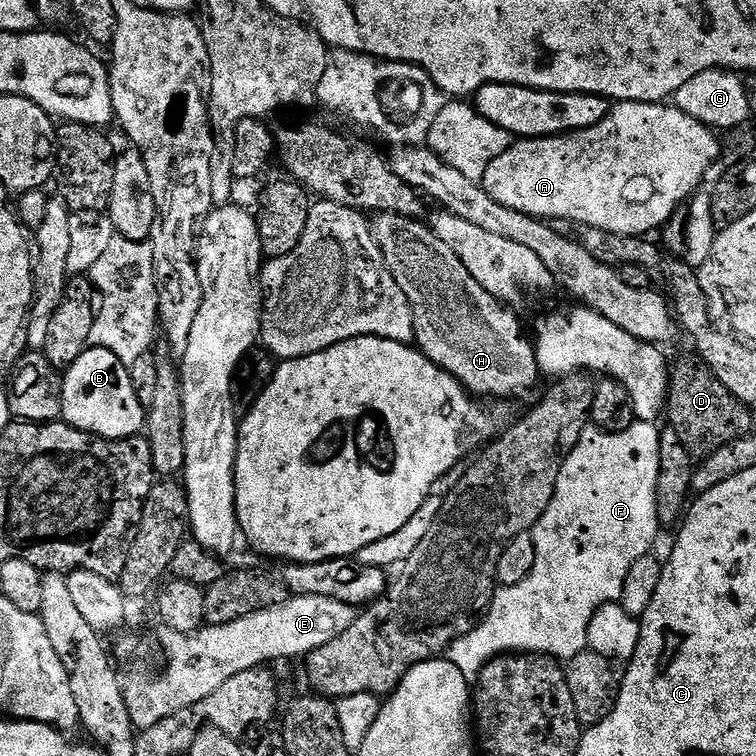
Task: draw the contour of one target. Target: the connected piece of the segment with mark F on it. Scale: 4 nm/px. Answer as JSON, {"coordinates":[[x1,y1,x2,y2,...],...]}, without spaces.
{"coordinates":[[633,422,629,428,622,430,621,432,603,432,600,428,595,426,585,427,584,431,580,433,578,442,573,448,568,449,562,463,560,466,560,473,556,479,556,489,554,490,550,502,546,506,546,510,542,514,542,518,538,523,536,523,535,528,532,529,532,541,534,542,534,570,526,578,522,578,522,582,518,582,514,586,509,588,497,587,495,594,492,596,492,605,488,607,487,612,484,614,484,619,482,621,482,632,484,628,484,660,491,662,501,654,531,654,536,658,551,658,556,662,567,662,574,659,578,653,585,651,588,648,587,632,590,626,591,619,594,618,595,612,599,610,600,607,606,606,607,604,617,603,622,598,622,586,626,586,626,574,630,574,630,566,634,566,634,562,638,562,638,558,649,555,653,551,652,543,656,540,656,535,662,531,662,525,660,523,660,515,656,509,656,487,658,486,658,470,660,469,660,434,661,429,657,427,655,423,652,422]]}

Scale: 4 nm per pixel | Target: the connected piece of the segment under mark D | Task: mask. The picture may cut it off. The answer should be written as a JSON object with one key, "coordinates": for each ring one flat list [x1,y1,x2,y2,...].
{"coordinates":[[695,355,684,356,677,364,673,363,668,377,668,398,666,420,676,431,681,446,693,458,703,458,714,454,722,446,747,436,753,431,752,416,747,407,712,372,703,360]]}

